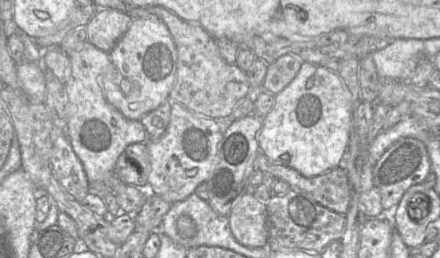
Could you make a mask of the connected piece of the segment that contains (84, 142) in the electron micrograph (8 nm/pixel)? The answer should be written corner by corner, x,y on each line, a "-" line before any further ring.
88,41
83,42
68,54
71,62
71,75
64,83
68,96
66,114
68,121
67,137
83,164
90,186
90,192
98,195
105,202
108,214
105,218
111,222
119,211
119,205
111,188
104,180
114,173
115,164
124,149
133,143
148,140
148,134
139,120
125,118
106,99
102,81
111,77
114,65
109,53
97,48

